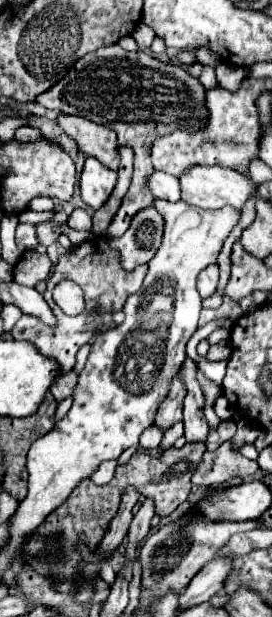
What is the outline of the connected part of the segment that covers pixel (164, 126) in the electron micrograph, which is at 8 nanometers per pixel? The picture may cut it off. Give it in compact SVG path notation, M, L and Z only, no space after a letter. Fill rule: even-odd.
M120 45L104 47L78 59L76 67L72 67L56 85L36 97L36 103L106 125L116 131L120 147L132 147L134 175L130 189L108 227L110 237L120 237L130 225L134 211L154 203L154 197L146 187L146 175L152 171L152 163L148 161L148 149L152 143L158 137L170 135L178 129L196 133L206 127L208 121L206 87L196 77L188 75L184 67L162 63L144 51L124 51Z

